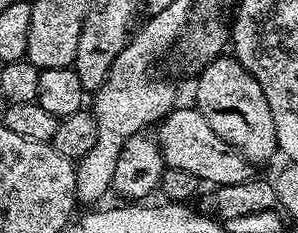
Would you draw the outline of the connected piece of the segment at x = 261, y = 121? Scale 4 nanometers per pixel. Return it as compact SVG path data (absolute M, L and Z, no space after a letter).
M224 54L218 60L211 61L198 76L199 85L195 88L193 104L205 122L213 126L215 133L250 160L252 165L267 164L277 156L279 146L273 114L253 74L245 70L236 59Z

